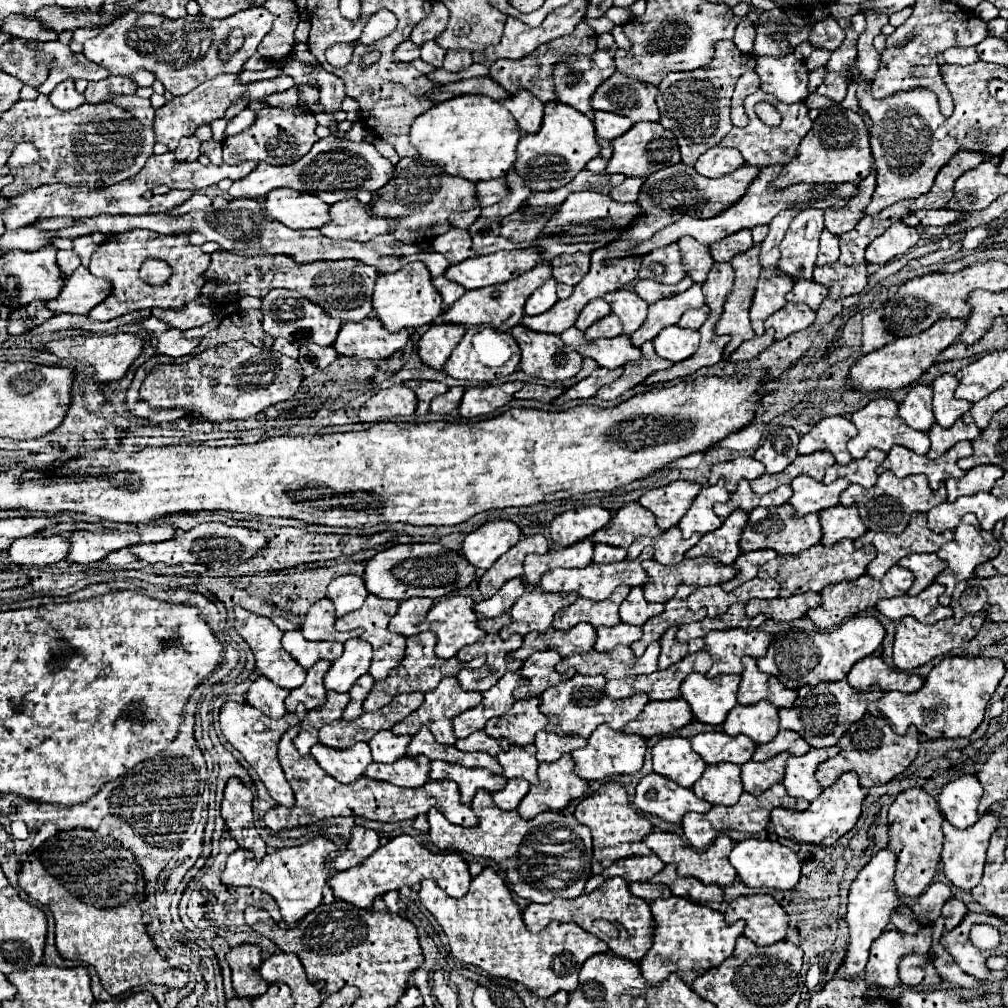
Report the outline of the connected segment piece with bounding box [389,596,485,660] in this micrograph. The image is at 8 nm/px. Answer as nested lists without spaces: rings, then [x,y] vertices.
[[[453,596],[453,598],[441,598],[439,602],[435,602],[435,606],[427,606],[425,598],[411,598],[407,602],[403,602],[397,610],[397,614],[391,618],[389,622],[389,630],[395,634],[403,634],[403,636],[413,636],[419,634],[423,630],[431,630],[437,634],[437,642],[439,642],[439,650],[437,656],[439,658],[453,658],[457,654],[459,648],[477,642],[481,636],[485,636],[485,632],[477,626],[477,614],[473,610],[473,600],[469,596]]]

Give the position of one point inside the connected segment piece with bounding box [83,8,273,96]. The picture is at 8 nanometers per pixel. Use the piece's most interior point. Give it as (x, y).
(182, 54)

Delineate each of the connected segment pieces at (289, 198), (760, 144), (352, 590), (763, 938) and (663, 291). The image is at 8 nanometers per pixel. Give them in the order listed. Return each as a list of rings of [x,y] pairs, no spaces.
[[[275,190],[267,194],[265,204],[267,216],[283,222],[287,228],[293,230],[307,230],[307,228],[321,228],[331,222],[329,204],[311,196],[309,192],[297,190]]]
[[[759,90],[759,92],[755,92],[755,94],[751,94],[751,96],[747,96],[745,98],[745,110],[747,110],[747,116],[749,116],[749,124],[745,126],[745,128],[733,128],[721,142],[719,142],[719,146],[721,148],[737,148],[741,154],[743,154],[743,158],[745,158],[745,162],[749,164],[749,166],[773,166],[773,164],[789,164],[793,158],[795,158],[795,154],[797,154],[797,146],[799,146],[799,142],[805,138],[805,134],[811,130],[811,126],[813,126],[813,120],[809,118],[809,108],[807,108],[807,104],[805,102],[797,102],[797,104],[781,104],[781,102],[777,102],[775,106],[777,106],[777,110],[783,114],[783,122],[781,122],[781,126],[777,126],[777,128],[771,128],[771,126],[765,126],[759,118],[757,118],[757,114],[755,114],[755,104],[757,102],[771,102],[771,104],[775,104],[775,96],[771,96],[771,94],[767,94],[767,92],[763,92],[763,90]]]
[[[339,576],[329,584],[329,590],[327,590],[327,598],[333,600],[337,608],[337,618],[357,610],[367,598],[367,594],[369,592],[361,576]]]
[[[753,894],[729,902],[725,910],[725,922],[733,924],[737,920],[747,922],[743,934],[751,942],[759,946],[769,946],[779,940],[785,940],[789,916],[773,896]]]
[[[685,276],[681,282],[673,284],[673,286],[659,284],[659,282],[655,282],[655,280],[639,280],[639,282],[635,284],[635,292],[637,292],[647,304],[653,304],[653,302],[657,302],[657,300],[661,300],[661,298],[667,298],[667,296],[675,296],[675,294],[685,292],[691,284],[693,284],[693,280],[687,278],[687,276]]]

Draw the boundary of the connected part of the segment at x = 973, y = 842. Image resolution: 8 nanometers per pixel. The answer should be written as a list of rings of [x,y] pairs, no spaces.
[[[987,814],[983,816],[975,826],[971,826],[969,830],[957,830],[951,828],[949,820],[943,820],[943,834],[945,834],[945,842],[943,842],[943,852],[941,852],[941,862],[943,862],[943,872],[947,876],[947,880],[951,884],[955,884],[961,890],[973,890],[981,876],[983,876],[983,866],[985,866],[985,852],[989,846],[989,838],[995,832],[995,828],[999,826],[999,818],[995,814]]]

